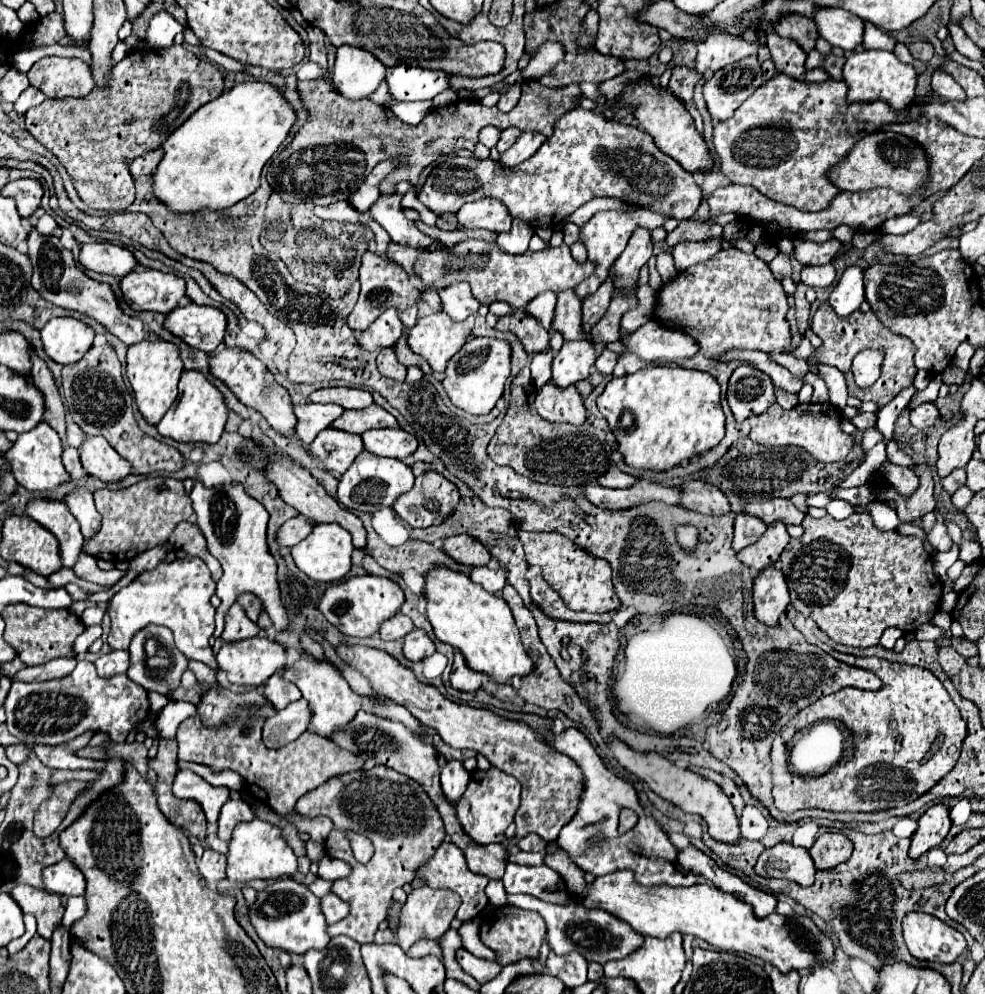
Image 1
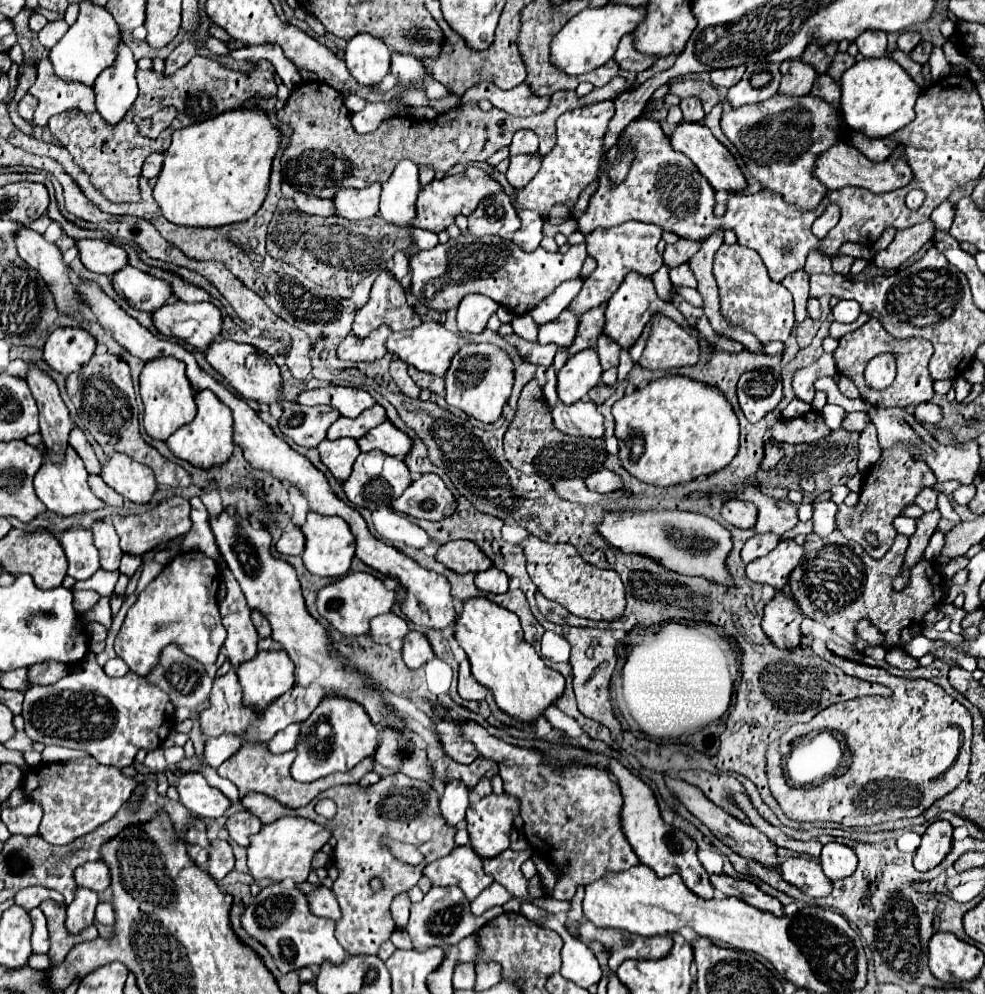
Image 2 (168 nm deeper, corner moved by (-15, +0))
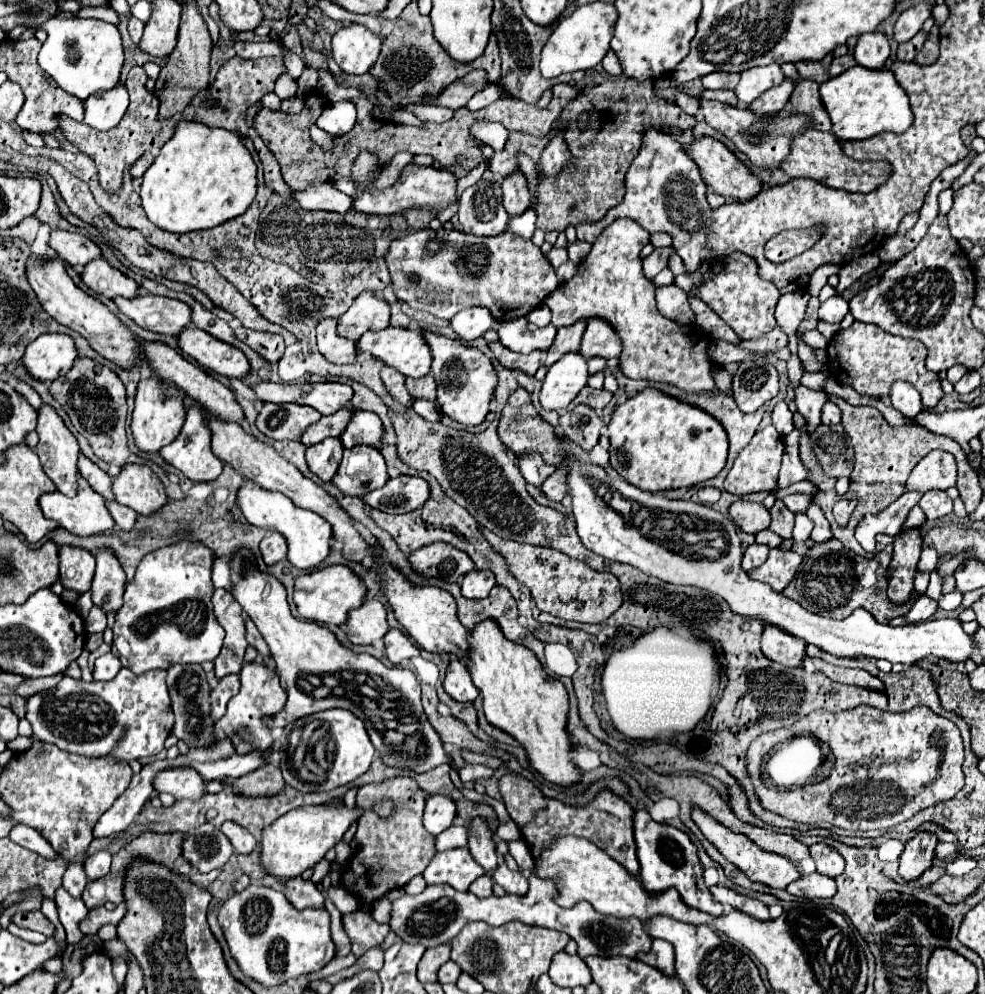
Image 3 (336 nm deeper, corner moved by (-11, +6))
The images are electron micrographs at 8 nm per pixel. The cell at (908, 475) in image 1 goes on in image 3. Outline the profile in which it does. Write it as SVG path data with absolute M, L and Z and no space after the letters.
M931 490L931 492L923 494L923 498L919 500L919 506L923 508L923 512L929 520L937 520L937 518L943 518L953 512L953 500L941 490Z

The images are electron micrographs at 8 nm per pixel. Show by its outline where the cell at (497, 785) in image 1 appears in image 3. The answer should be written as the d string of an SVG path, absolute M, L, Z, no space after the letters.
M475 818L469 824L469 852L475 858L475 862L485 870L485 874L493 874L499 866L499 856L495 854L495 842L489 832L489 826L485 820Z

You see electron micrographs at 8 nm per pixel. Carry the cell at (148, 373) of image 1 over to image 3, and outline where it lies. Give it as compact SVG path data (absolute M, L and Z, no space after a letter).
M153 376L139 382L137 396L135 396L135 408L131 418L131 434L135 440L135 446L141 452L159 452L163 446L173 442L177 434L181 432L181 426L185 422L185 408L183 408L183 394L175 384L165 384L161 380L155 380Z

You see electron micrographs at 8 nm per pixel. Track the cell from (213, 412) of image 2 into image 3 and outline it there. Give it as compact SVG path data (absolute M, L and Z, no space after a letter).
M191 406L175 442L159 450L159 454L191 482L211 482L221 474L223 462L211 452L211 432L207 430L203 410L199 408L201 406Z

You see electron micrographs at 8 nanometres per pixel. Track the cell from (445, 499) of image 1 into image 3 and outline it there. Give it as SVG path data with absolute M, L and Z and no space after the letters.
M397 476L387 482L387 486L365 494L361 500L375 508L389 514L403 514L415 508L421 508L429 498L429 486L423 478L413 476Z

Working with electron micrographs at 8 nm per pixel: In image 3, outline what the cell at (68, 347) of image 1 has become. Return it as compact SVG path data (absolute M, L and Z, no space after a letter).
M43 334L27 346L23 366L35 380L53 382L71 370L75 358L73 338L67 334Z

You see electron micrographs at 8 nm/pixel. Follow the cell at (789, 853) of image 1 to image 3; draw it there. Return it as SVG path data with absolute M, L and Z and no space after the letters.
M809 874L809 876L801 876L797 882L787 886L787 892L799 898L833 898L833 894L837 894L837 886L833 878L825 878L821 874Z

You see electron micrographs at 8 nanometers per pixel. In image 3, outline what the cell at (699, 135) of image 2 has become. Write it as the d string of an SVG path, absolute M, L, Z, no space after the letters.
M715 138L695 140L695 142L689 146L687 154L689 154L689 156L695 160L695 164L699 166L705 184L707 184L715 194L725 196L727 200L747 202L749 198L755 198L755 194L759 194L761 188L763 188L761 178L755 176L731 150L727 150L727 148L725 148L719 140L715 140Z

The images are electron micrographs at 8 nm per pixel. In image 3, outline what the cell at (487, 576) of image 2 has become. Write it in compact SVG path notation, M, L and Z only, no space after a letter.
M471 570L461 582L461 594L465 598L487 598L495 586L495 576L489 570Z

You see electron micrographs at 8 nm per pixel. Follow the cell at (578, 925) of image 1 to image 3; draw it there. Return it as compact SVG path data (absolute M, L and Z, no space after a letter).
M653 940L653 946L651 946L651 952L649 954L641 954L639 956L641 962L661 970L665 976L671 976L673 974L673 964L675 964L675 954L673 954L673 948L669 942L665 940Z

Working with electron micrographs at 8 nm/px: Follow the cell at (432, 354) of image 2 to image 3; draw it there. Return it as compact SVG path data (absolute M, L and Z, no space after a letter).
M389 326L379 332L367 332L357 340L357 352L371 354L383 364L399 370L405 378L423 378L431 370L431 352L419 330L403 330L397 326Z

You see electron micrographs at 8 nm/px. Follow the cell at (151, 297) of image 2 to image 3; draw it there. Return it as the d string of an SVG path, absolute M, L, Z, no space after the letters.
M95 258L87 262L81 270L81 280L85 282L87 288L93 292L113 298L113 296L123 296L123 298L133 298L137 296L137 284L135 280L127 278L113 266L109 266L103 258Z

